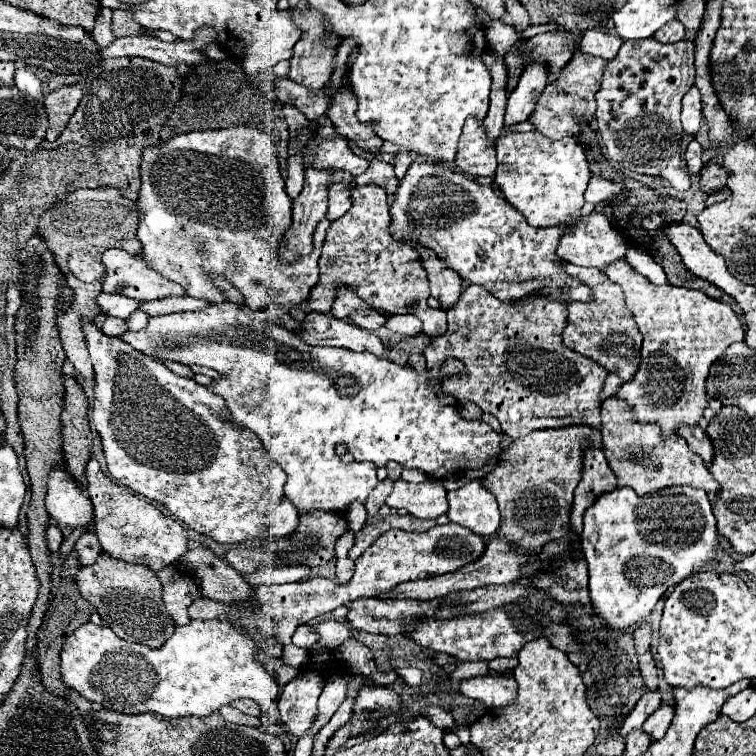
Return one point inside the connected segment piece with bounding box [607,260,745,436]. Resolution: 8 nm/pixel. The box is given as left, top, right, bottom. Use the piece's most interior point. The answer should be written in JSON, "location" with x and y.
{"location":[684,330]}

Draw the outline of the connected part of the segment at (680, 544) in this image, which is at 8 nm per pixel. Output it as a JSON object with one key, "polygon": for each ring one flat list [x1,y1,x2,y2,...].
{"polygon":[[675,486,645,496,637,496,633,488,603,492,595,504,587,508,581,532,583,558,589,564,589,590,599,616,611,628,633,628,639,620,643,622,665,592,685,580,685,576,703,570,703,566,715,558,717,538,711,502,701,488]]}

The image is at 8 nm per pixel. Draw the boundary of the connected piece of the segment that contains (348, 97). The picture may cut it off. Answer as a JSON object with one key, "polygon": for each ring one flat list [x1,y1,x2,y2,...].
{"polygon":[[343,76,343,82,339,90,333,96,333,102,327,110,327,118,337,128,339,134,343,134,347,140,355,142,365,152,371,152,379,156,379,148,383,140,377,136,371,122,359,122,357,120,357,96,349,90,349,78]]}

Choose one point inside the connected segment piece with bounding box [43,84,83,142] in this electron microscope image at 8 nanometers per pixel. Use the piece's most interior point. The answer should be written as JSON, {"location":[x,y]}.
{"location":[60,104]}

